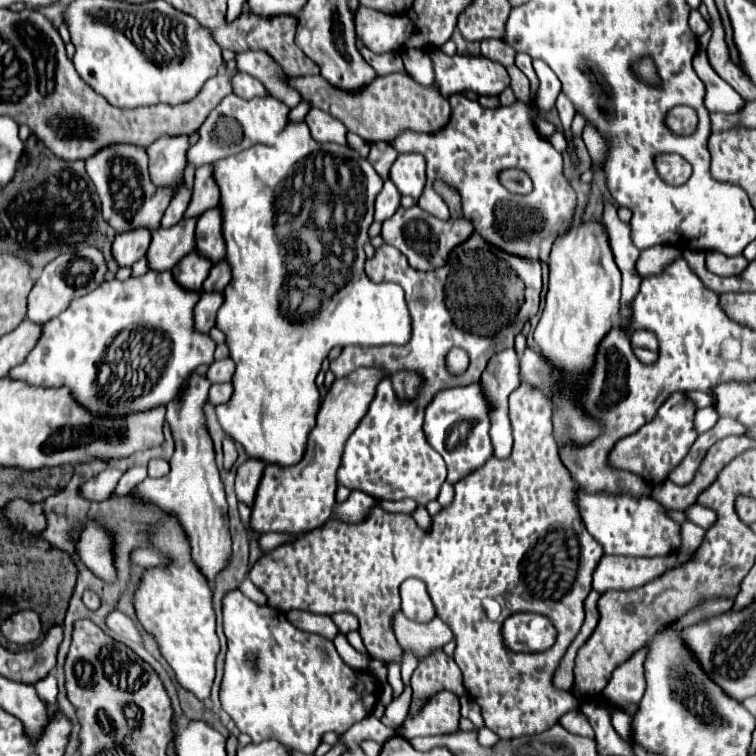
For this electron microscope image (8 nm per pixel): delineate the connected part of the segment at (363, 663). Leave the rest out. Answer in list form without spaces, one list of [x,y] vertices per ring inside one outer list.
[[[339,636],[339,638],[335,638],[335,640],[337,640],[337,642],[335,642],[335,648],[337,648],[339,656],[343,658],[343,662],[347,662],[347,666],[357,668],[357,670],[365,670],[365,668],[367,668],[367,664],[369,664],[369,658],[367,658],[367,656],[359,654],[343,636]]]

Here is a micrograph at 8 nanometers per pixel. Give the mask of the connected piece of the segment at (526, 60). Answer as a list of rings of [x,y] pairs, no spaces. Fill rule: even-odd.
[[[519,52],[517,58],[515,58],[515,64],[517,64],[517,68],[531,80],[531,102],[535,104],[535,94],[537,94],[537,84],[539,84],[539,80],[537,80],[535,70],[533,70],[533,66],[531,66],[531,56]]]

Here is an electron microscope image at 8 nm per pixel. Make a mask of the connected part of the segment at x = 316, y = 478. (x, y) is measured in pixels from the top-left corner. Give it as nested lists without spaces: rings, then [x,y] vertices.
[[[357,368],[345,378],[339,378],[329,388],[323,398],[321,410],[317,414],[317,426],[309,434],[307,454],[303,460],[289,468],[265,466],[257,498],[251,512],[251,528],[265,532],[309,532],[323,526],[335,508],[337,490],[337,468],[343,456],[343,446],[351,432],[359,426],[361,418],[367,414],[369,404],[375,396],[377,382],[385,376],[383,368]]]

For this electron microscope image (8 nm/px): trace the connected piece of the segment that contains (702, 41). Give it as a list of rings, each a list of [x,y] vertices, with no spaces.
[[[709,28],[705,34],[699,36],[699,52],[693,58],[693,68],[695,68],[697,76],[703,80],[705,88],[707,88],[705,108],[709,112],[737,112],[737,110],[743,108],[745,100],[723,78],[719,78],[719,74],[711,68],[711,64],[707,60],[707,46],[711,34],[712,29]]]

